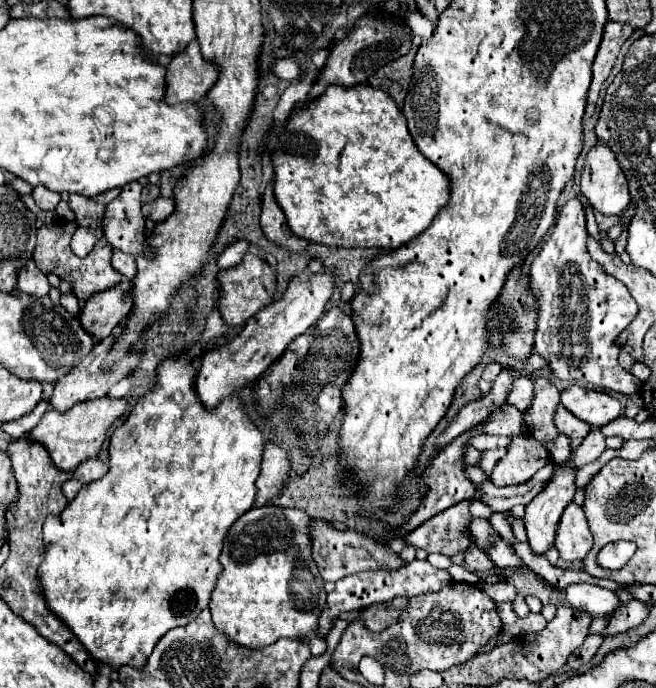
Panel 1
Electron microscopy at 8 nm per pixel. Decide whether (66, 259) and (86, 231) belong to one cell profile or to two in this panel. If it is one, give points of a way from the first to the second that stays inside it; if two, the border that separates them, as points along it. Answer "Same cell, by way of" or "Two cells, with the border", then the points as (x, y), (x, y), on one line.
Two cells, with the border (74, 221), (76, 223), (76, 231), (71, 239), (70, 246), (75, 255), (86, 257), (96, 247), (97, 241), (104, 236)

